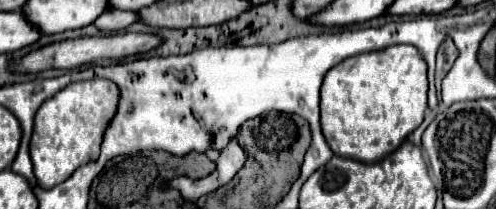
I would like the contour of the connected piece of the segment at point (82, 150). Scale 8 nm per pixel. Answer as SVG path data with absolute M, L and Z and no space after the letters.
M81 80L73 82L57 96L51 96L41 104L33 120L33 134L29 142L29 154L33 160L33 172L41 188L53 188L67 180L79 166L99 158L101 136L115 116L119 102L119 88L111 80Z

